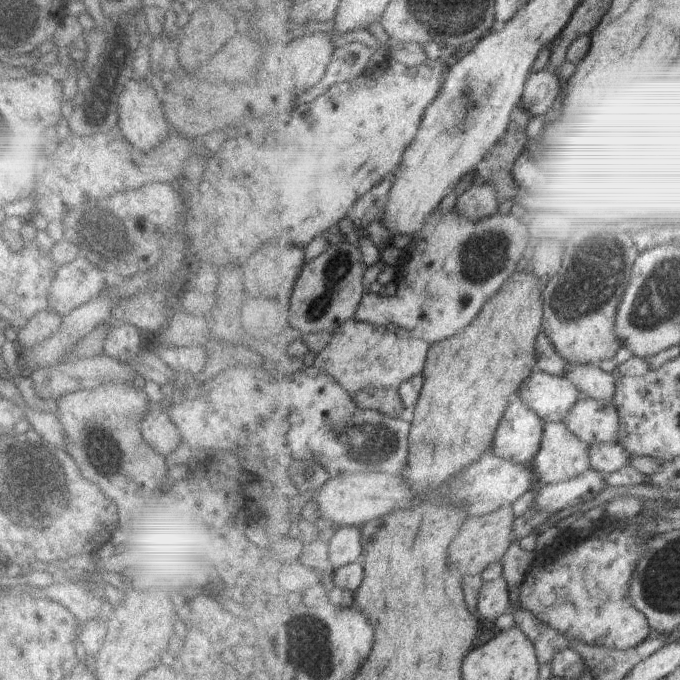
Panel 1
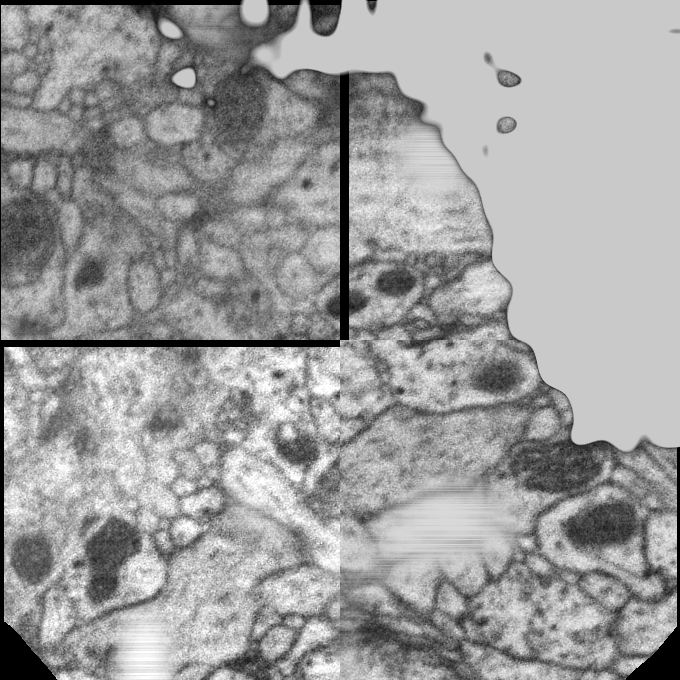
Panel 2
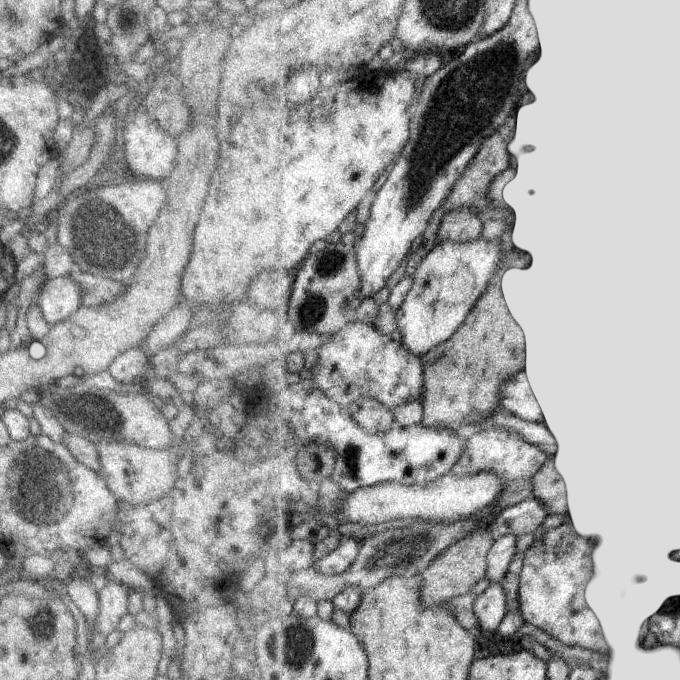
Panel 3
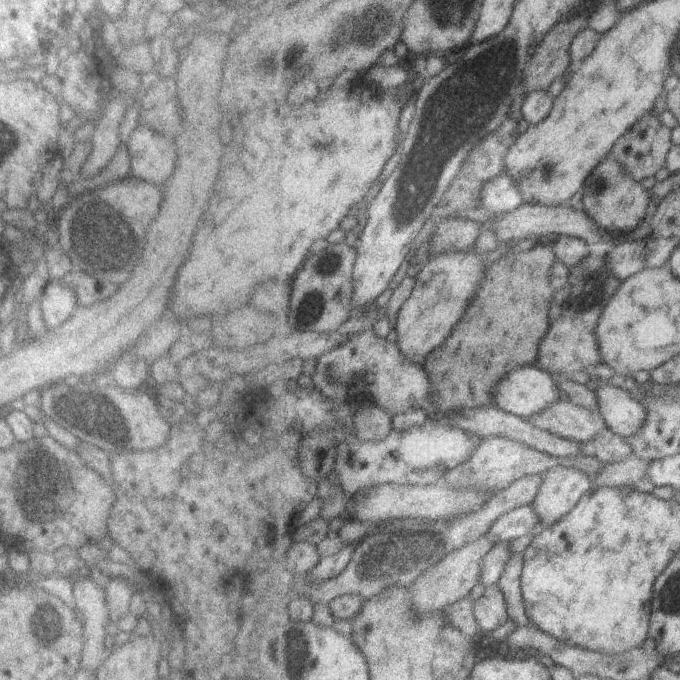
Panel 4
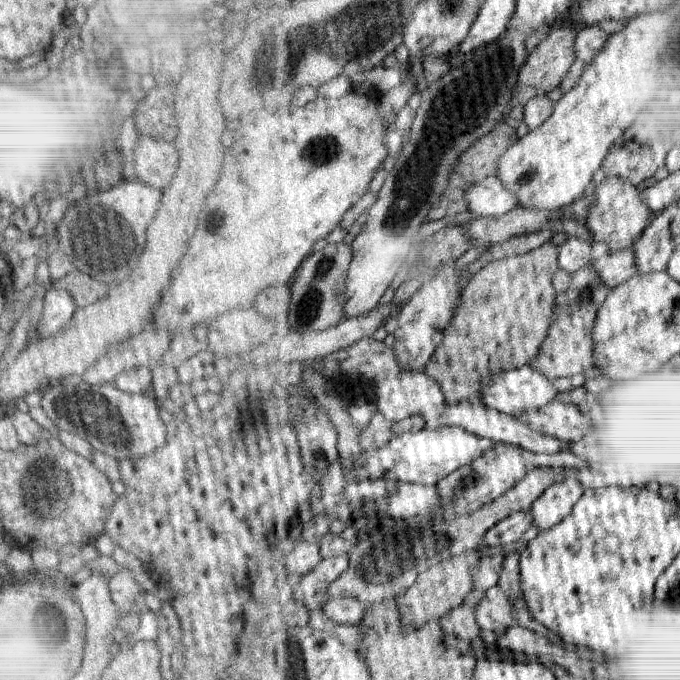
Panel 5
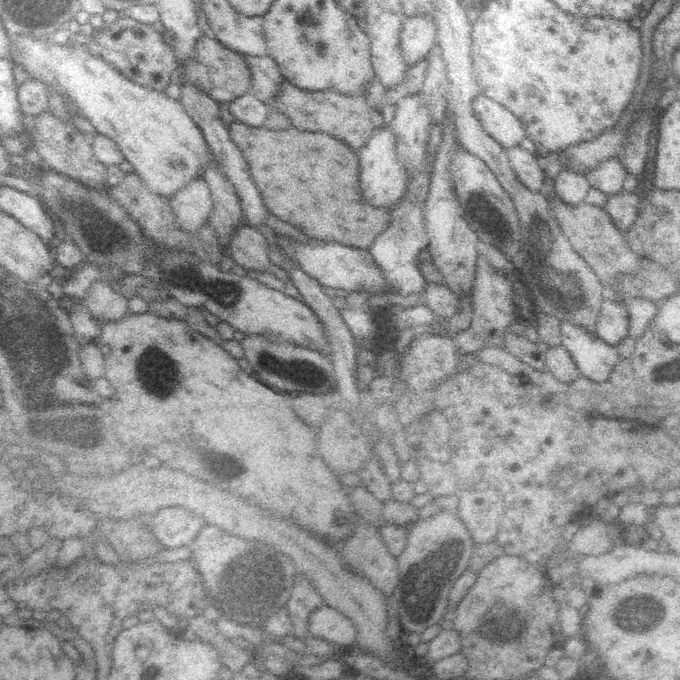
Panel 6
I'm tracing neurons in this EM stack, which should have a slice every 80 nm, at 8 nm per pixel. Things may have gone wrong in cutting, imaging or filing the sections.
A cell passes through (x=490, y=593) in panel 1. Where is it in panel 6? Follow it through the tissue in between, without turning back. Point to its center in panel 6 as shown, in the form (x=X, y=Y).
(x=609, y=176)

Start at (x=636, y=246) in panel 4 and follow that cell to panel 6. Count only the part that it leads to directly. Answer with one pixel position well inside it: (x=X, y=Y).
(x=267, y=77)

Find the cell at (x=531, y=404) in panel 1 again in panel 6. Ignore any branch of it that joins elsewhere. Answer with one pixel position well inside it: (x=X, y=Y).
(x=383, y=179)

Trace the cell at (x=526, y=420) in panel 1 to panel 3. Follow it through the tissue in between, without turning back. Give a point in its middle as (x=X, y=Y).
(x=494, y=450)

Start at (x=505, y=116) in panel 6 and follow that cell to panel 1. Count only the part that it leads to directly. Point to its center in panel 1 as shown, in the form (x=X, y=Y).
(x=562, y=457)

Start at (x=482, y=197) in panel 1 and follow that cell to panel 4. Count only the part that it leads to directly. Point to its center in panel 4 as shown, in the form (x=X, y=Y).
(x=460, y=235)

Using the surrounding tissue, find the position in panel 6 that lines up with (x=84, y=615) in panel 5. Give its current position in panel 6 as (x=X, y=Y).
(x=626, y=583)

